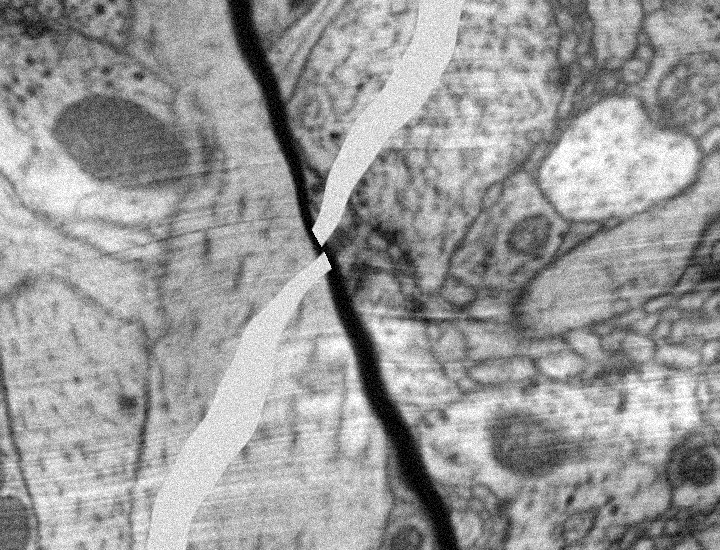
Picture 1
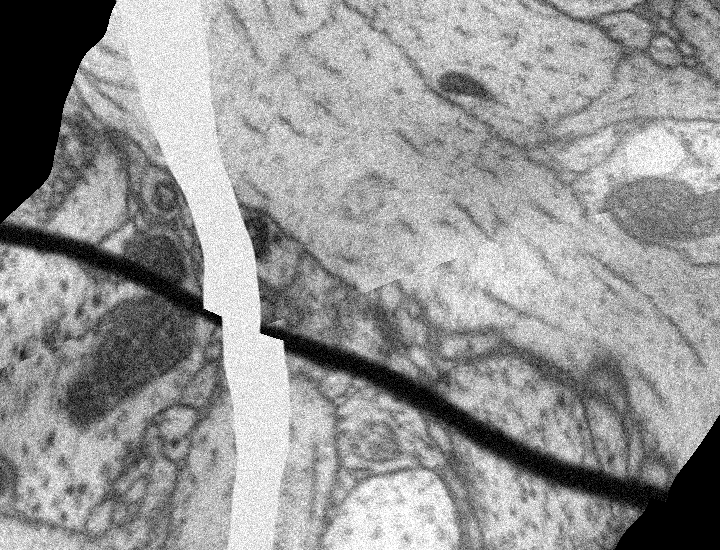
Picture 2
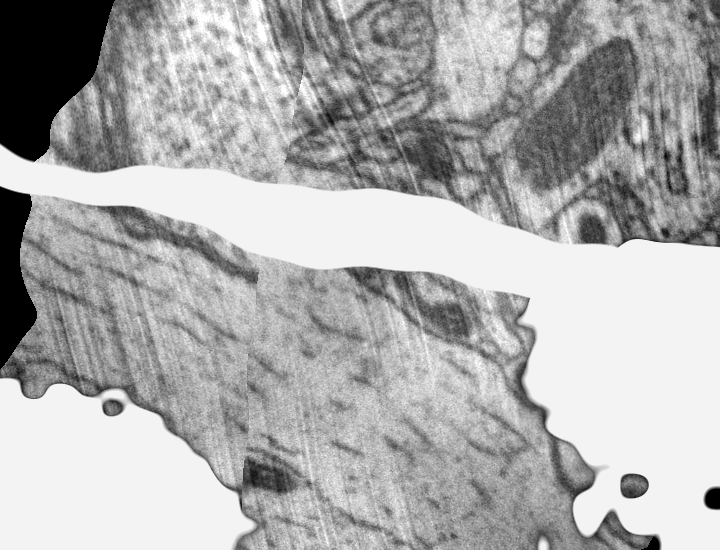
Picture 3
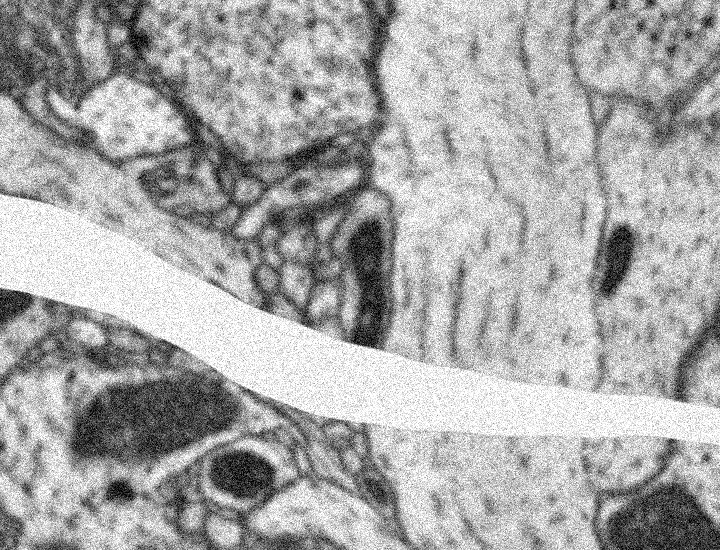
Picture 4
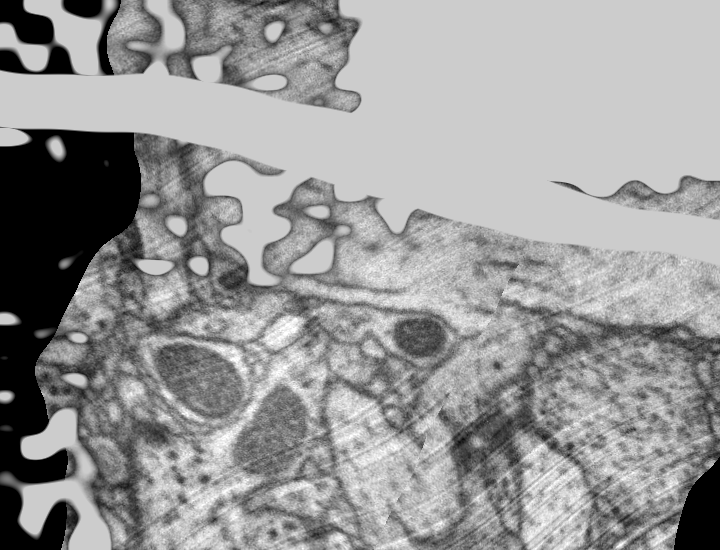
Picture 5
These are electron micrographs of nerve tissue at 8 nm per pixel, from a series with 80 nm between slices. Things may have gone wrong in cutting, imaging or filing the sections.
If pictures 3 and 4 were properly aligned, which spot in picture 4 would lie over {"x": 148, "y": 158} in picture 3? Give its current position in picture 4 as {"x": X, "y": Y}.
{"x": 359, "y": 4}

